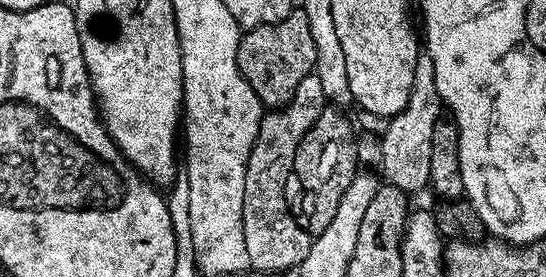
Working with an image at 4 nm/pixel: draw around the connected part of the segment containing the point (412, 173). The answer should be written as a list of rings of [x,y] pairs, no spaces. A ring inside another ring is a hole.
[[[427,54],[418,55],[411,98],[407,102],[405,109],[386,123],[389,125],[386,126],[385,137],[381,140],[381,168],[385,171],[384,179],[407,194],[414,194],[413,192],[417,192],[421,187],[424,186],[425,188],[429,184],[429,175],[431,174],[431,130],[434,129],[442,108],[441,99],[435,90],[435,66]]]

